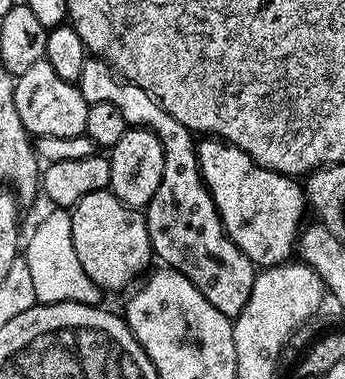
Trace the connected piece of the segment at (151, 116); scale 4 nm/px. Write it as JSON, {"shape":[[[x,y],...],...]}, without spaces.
{"shape":[[[85,59],[75,83],[89,105],[107,102],[123,114],[126,125],[150,128],[157,135],[163,146],[163,178],[144,209],[153,255],[164,267],[183,274],[219,314],[236,318],[251,294],[255,266],[221,225],[221,215],[201,176],[194,133],[179,118],[171,118],[147,90],[118,76],[106,60]]]}

